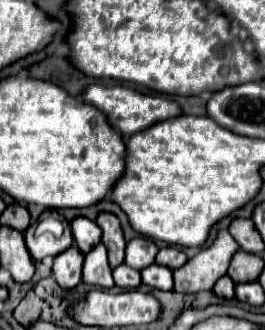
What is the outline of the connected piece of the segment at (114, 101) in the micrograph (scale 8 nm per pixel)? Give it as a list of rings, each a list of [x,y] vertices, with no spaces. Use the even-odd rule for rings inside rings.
[[[90,85],[86,91],[84,91],[84,97],[86,101],[92,101],[96,107],[104,109],[106,115],[108,115],[108,121],[114,125],[114,129],[118,129],[124,137],[130,137],[142,129],[148,129],[152,127],[156,121],[166,121],[166,119],[172,119],[172,117],[180,117],[182,115],[182,109],[176,101],[172,99],[166,99],[166,97],[152,97],[152,95],[144,95],[136,89],[130,89],[130,87],[122,87],[122,85],[116,85],[116,87],[102,87],[102,85]]]

